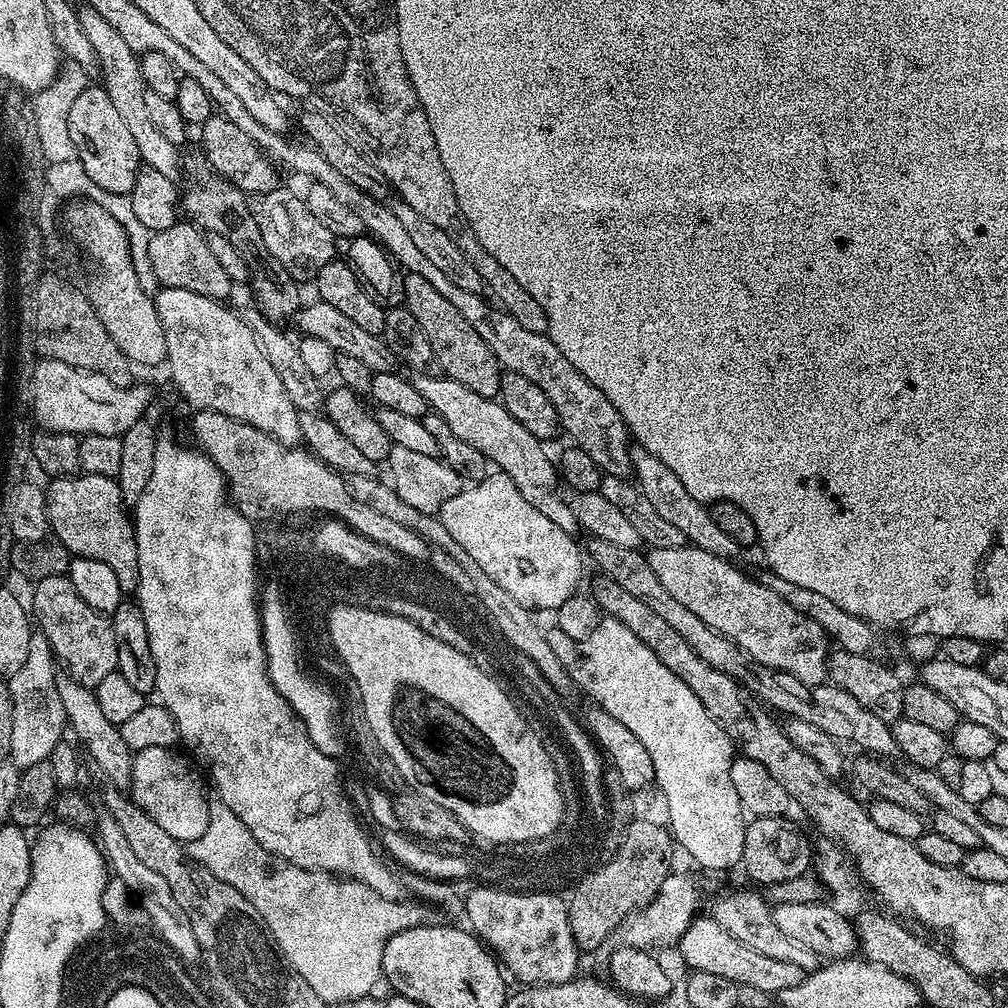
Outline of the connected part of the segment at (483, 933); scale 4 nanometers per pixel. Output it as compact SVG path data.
M474 889L464 900L464 912L472 923L471 931L494 950L503 967L509 973L512 971L521 985L561 984L573 979L582 953L576 947L565 897L555 891L511 891Z

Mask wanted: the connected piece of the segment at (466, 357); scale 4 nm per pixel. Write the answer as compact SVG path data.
M409 272L402 280L402 304L410 310L410 314L414 314L414 318L418 318L418 326L422 326L426 333L443 375L454 382L462 382L462 386L466 386L466 390L474 390L474 394L499 397L502 369L498 358L494 358L494 350L482 342L478 330L474 330L474 326L470 326L470 322L458 314L453 303L442 298L425 278Z

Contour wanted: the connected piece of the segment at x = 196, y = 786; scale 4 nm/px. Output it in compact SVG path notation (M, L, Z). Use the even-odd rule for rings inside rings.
M147 747L144 750L133 755L134 770L132 771L132 787L130 795L133 796L135 802L143 809L140 809L147 817L151 818L162 830L174 837L175 840L183 844L189 844L202 837L207 827L209 826L209 806L211 804L210 796L206 794L206 788L199 772L180 754L176 753L175 749L164 747Z

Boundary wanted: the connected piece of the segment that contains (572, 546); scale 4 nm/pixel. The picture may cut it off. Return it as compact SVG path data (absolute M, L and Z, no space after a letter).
M485 476L450 498L438 515L451 537L525 608L554 610L562 606L566 598L577 595L579 588L576 587L584 572L584 562L586 564L581 545L576 545L569 533L558 530L550 518L542 518L542 514L522 498L509 476Z

